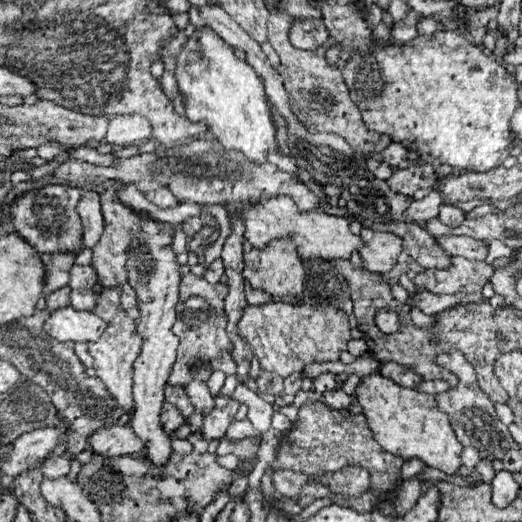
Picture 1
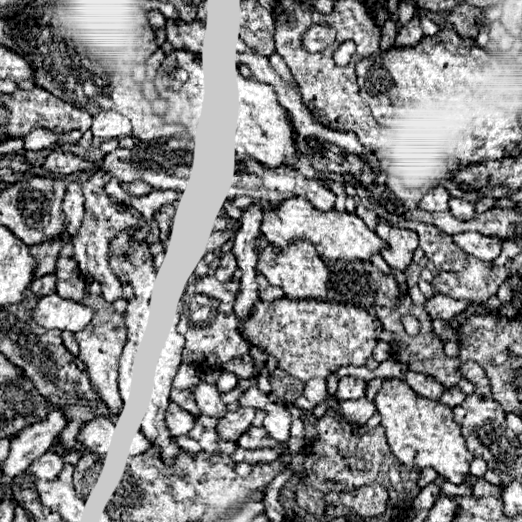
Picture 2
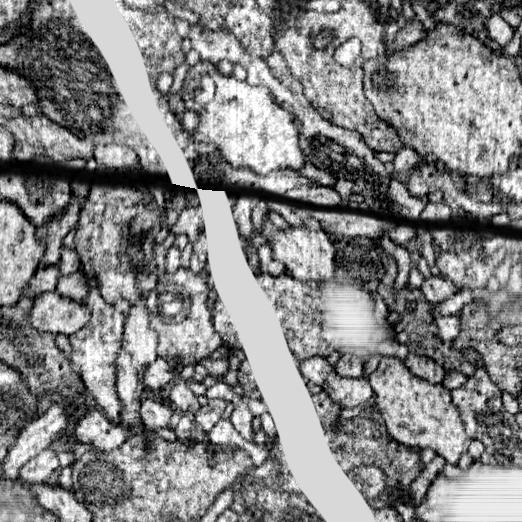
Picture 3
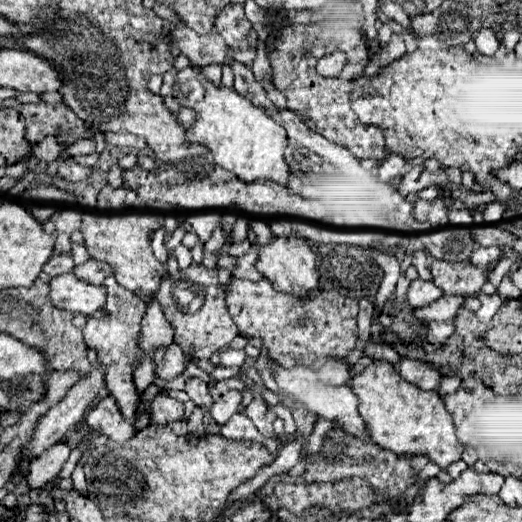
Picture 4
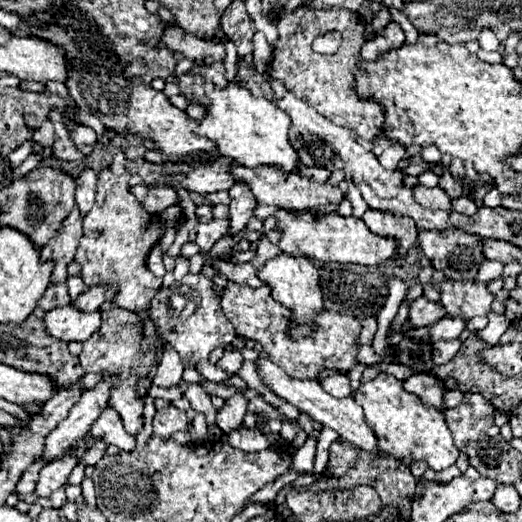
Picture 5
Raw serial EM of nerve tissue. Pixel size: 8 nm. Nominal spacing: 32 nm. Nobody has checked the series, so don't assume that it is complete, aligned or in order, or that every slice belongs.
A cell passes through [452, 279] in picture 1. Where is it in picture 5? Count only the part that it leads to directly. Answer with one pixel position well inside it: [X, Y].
[458, 299]

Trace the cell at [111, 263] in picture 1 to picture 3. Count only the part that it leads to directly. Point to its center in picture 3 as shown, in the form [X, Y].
[109, 229]

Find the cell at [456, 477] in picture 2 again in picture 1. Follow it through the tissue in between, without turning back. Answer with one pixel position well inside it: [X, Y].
[406, 423]

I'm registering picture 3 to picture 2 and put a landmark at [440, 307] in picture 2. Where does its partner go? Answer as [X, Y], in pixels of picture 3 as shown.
[439, 288]

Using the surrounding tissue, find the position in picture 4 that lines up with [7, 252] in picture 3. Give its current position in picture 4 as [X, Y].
[15, 245]

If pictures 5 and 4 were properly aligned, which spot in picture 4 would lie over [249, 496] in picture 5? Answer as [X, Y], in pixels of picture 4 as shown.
[241, 486]

